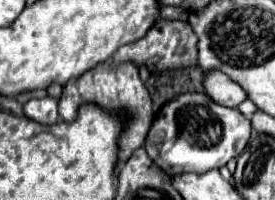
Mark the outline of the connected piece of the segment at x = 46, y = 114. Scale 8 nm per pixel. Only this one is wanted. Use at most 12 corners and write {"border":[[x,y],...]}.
{"border":[[54,98],[30,100],[24,116],[38,124],[56,124],[58,102]]}

